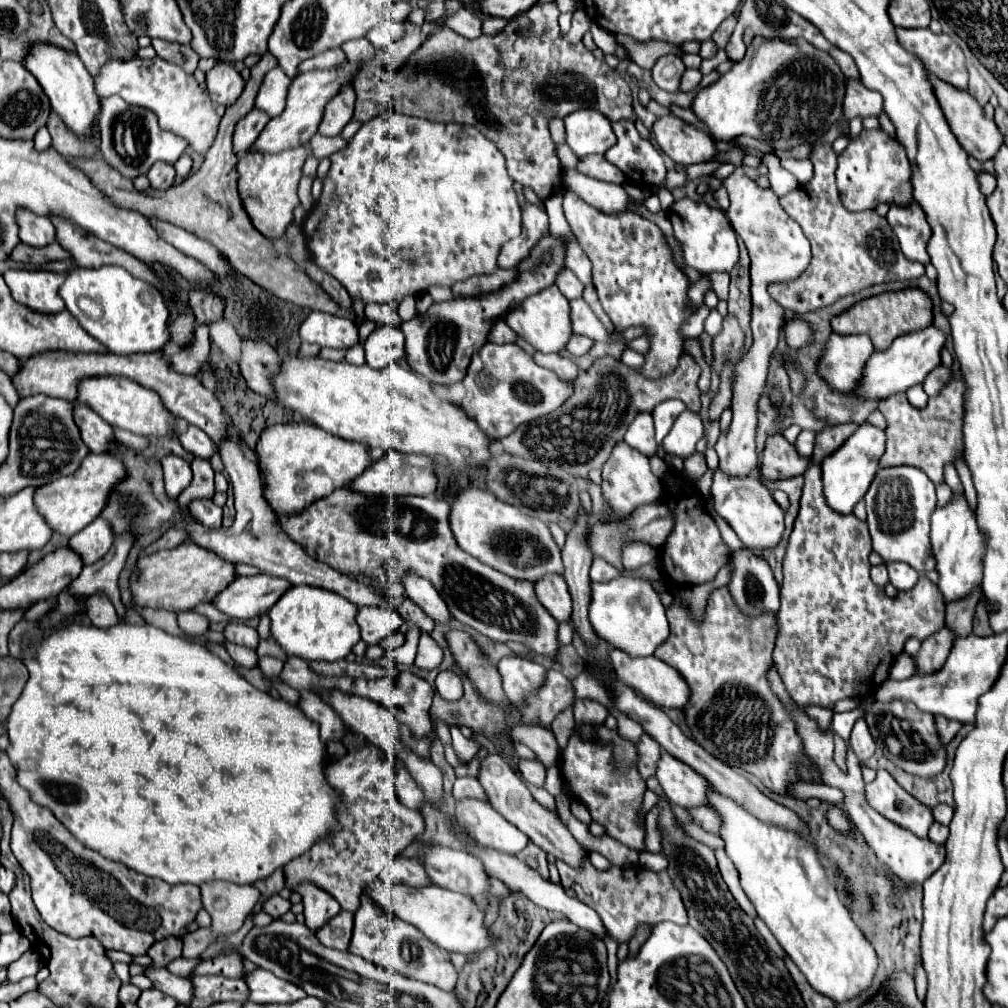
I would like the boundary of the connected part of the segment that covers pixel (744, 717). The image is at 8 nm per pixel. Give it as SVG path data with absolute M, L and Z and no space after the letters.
M725 586L715 588L707 600L707 610L705 610L705 620L703 624L695 624L687 610L679 604L675 598L673 606L667 610L667 618L671 624L671 636L667 642L663 642L653 654L673 666L687 682L691 688L691 700L683 708L687 726L693 734L693 738L705 746L711 754L719 754L721 750L721 762L727 762L731 766L737 766L753 776L757 776L769 790L777 794L787 794L787 786L791 782L797 782L797 770L795 762L803 762L811 768L813 780L821 782L821 776L813 766L809 764L803 744L799 734L795 732L793 720L787 716L783 710L779 698L771 692L765 672L771 662L771 652L775 648L775 636L777 636L777 624L775 624L775 614L761 614L757 618L747 618L739 612L735 602L729 596L729 590Z

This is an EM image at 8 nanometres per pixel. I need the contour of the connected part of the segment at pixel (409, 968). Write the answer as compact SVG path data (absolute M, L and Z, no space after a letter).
M367 892L361 894L361 906L355 914L355 930L349 944L349 952L363 956L365 960L377 966L385 966L387 970L395 970L403 976L435 984L443 990L453 990L457 984L457 970L451 962L451 954L447 950L441 950L439 946L433 946L425 938L425 934L421 934L421 930L417 930L415 926L409 926L407 922L389 916L379 904L373 902L373 898Z

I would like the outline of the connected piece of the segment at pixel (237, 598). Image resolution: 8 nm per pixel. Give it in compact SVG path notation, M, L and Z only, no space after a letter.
M267 574L257 576L237 576L227 590L221 590L213 598L213 606L231 618L253 618L269 610L289 588L285 578L275 578Z

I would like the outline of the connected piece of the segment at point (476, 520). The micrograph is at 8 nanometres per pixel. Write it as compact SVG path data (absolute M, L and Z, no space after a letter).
M461 490L451 504L449 522L457 544L467 554L511 578L537 582L537 578L543 578L545 574L563 576L565 572L561 562L561 548L555 544L547 524L539 518L523 514L517 506L501 502L489 490Z

